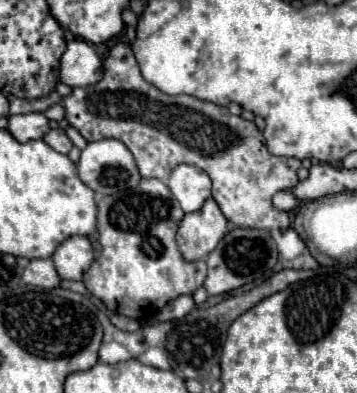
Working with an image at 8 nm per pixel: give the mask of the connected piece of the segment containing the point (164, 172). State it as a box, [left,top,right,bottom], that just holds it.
[64,44,300,230]

